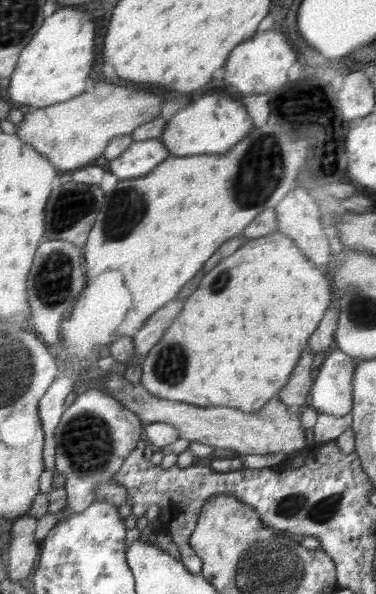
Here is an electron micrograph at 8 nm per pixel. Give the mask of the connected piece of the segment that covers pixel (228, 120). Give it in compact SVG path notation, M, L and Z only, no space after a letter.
M225 91L223 94L196 99L168 118L160 140L172 156L221 154L238 144L244 135L250 133L250 129L254 129L254 123L248 117L244 105L226 95Z

